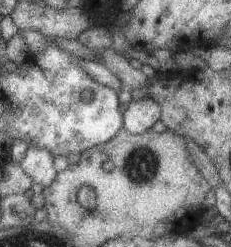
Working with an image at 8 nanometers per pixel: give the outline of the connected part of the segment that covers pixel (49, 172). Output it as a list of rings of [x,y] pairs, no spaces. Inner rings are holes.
[[[29,146],[19,161],[19,167],[31,177],[33,183],[43,185],[44,188],[55,181],[58,172],[53,165],[54,156],[43,147]]]

